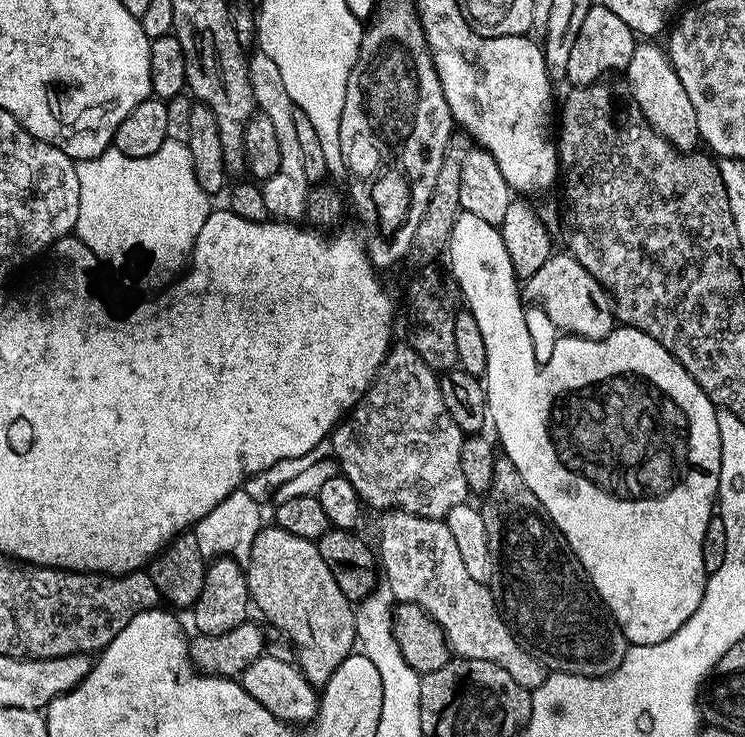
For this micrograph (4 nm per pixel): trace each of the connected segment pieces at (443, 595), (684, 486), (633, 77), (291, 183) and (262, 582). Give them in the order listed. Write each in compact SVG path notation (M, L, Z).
M401 508L385 511L380 520L380 548L378 544L378 564L382 576L388 579L387 591L402 604L416 604L433 622L444 631L449 649L457 657L466 660L485 660L494 662L518 682L518 686L529 690L542 686L546 669L544 664L532 655L516 638L515 632L508 627L498 607L498 601L490 591L489 585L474 582L462 563L462 557L454 538L450 535L450 526L444 520L426 518L418 514L403 512Z
M461 211L461 212L460 212L460 214L459 214L459 216L458 216L458 218L457 218L457 220L456 220L456 221L455 221L455 222L454 222L454 226L453 226L453 232L452 232L452 233L451 233L451 234L450 234L450 238L449 238L449 242L448 242L448 246L447 246L447 251L446 251L446 259L447 259L447 258L448 258L448 264L449 264L449 266L450 266L450 267L452 267L452 269L450 269L450 275L451 275L451 277L452 277L452 279L453 279L453 280L455 280L455 281L456 281L456 286L457 286L457 289L458 289L458 292L459 292L459 295L460 295L460 296L461 296L461 297L462 297L462 300L463 300L463 295L464 295L464 300L465 300L465 302L466 302L466 303L468 303L468 304L465 304L465 305L466 305L466 308L467 308L467 311L470 311L470 312L472 312L472 313L473 313L473 314L474 314L474 322L478 322L478 330L482 330L482 342L486 342L486 370L485 370L485 371L484 371L484 374L483 374L483 379L484 379L484 380L485 380L485 381L486 381L486 391L487 391L487 394L488 394L488 414L489 414L489 417L490 417L490 420L491 420L491 423L492 423L492 424L493 424L493 425L494 425L494 424L495 424L495 423L496 423L496 436L497 436L497 437L496 437L496 436L495 436L495 439L496 439L496 440L497 440L497 441L498 441L498 444L499 444L499 440L498 440L498 439L500 439L500 444L501 444L501 445L500 445L500 444L499 444L499 447L500 447L500 448L501 448L501 449L502 449L502 452L503 452L503 448L502 448L502 447L504 447L504 452L503 452L503 455L504 455L504 456L505 456L505 457L506 457L506 458L507 458L507 459L508 459L508 460L509 460L509 461L510 461L510 462L514 462L514 466L515 466L515 467L516 467L516 469L517 469L517 470L518 470L518 474L522 474L522 482L526 482L526 486L530 486L530 490L534 490L534 494L535 494L535 495L536 495L536 497L537 497L537 498L538 498L538 502L542 502L542 506L543 506L543 507L544 507L544 509L545 509L545 510L546 510L546 514L547 514L547 515L548 515L548 516L549 516L549 517L550 517L550 518L551 518L551 520L552 520L552 525L554 525L554 527L555 527L555 528L557 528L557 529L558 529L558 531L560 531L560 533L561 533L561 534L563 534L563 535L564 535L564 537L565 537L565 538L566 538L566 542L567 542L567 543L568 543L568 545L569 545L569 546L570 546L570 550L571 550L571 551L572 551L572 553L573 553L573 554L575 554L575 555L576 555L576 557L577 557L577 558L578 558L578 562L579 562L579 563L580 563L580 564L581 564L581 565L582 565L582 567L584 567L584 569L585 569L585 570L586 570L586 574L587 574L587 575L588 575L588 577L589 577L589 578L591 578L591 579L592 579L592 584L593 584L593 585L594 585L594 586L595 586L595 588L596 588L596 593L598 593L598 594L599 594L599 596L600 596L600 599L601 599L601 600L603 600L603 601L604 601L604 607L605 607L605 608L607 608L607 609L608 609L608 611L609 611L609 612L611 612L611 613L612 613L612 618L613 618L613 620L615 620L615 622L616 622L616 625L617 625L617 626L618 626L618 627L619 627L619 628L621 628L621 629L622 629L622 630L623 630L623 632L624 632L624 637L625 637L625 638L627 638L627 639L628 639L628 643L629 643L629 645L632 645L632 646L635 646L635 645L638 645L638 644L657 644L657 643L658 643L658 642L662 642L662 641L663 641L663 640L665 640L665 639L666 639L666 638L670 638L670 634L674 634L674 630L678 630L678 629L679 629L679 628L680 628L680 627L681 627L681 626L683 626L683 624L684 624L684 623L685 623L685 622L686 622L686 618L690 618L690 614L694 614L694 613L695 613L695 612L696 612L696 611L697 611L697 610L698 610L698 602L702 602L702 598L703 598L703 597L704 597L704 587L705 587L705 586L706 586L706 582L707 582L707 581L708 581L708 577L709 577L709 575L710 575L710 574L709 574L709 572L708 572L708 571L707 571L707 570L706 570L706 569L705 569L705 568L704 568L704 539L705 539L705 538L706 538L706 530L707 530L707 529L708 529L708 523L709 523L709 522L710 522L710 521L711 521L711 520L713 520L713 518L714 518L714 509L715 509L715 508L716 508L716 507L717 507L717 504L718 504L718 493L719 493L719 491L720 491L720 427L719 427L719 426L718 426L718 409L717 409L717 407L716 407L716 405L715 405L715 404L713 404L713 403L712 403L712 401L711 401L711 400L709 400L709 399L707 399L707 398L699 398L699 399L700 399L700 400L684 400L684 401L682 401L682 402L681 402L681 404L680 404L680 408L676 408L676 376L681 376L681 377L683 377L683 376L684 376L684 375L685 375L685 370L684 370L684 367L682 367L682 366L681 366L681 365L680 365L680 364L679 364L679 363L678 363L678 361L676 361L676 360L675 360L675 358L674 358L674 357L673 357L673 356L672 356L672 355L670 355L670 353L668 353L668 352L667 352L667 351L666 351L666 349L665 349L665 348L663 348L663 347L662 347L662 345L661 345L661 344L659 344L659 342L657 342L657 340L655 340L655 339L654 339L654 338L650 338L650 334L646 334L646 333L645 333L645 332L643 332L643 331L642 331L642 330L638 330L638 329L637 329L637 328L629 328L629 327L627 327L627 326L620 326L620 327L617 327L617 328L616 328L616 329L615 329L615 330L613 330L613 331L612 331L612 333L611 333L611 334L609 334L609 335L608 335L608 336L607 336L607 337L606 337L606 338L605 338L605 340L584 340L584 339L583 339L583 338L581 338L581 337L580 337L580 336L570 336L570 335L567 335L567 334L564 334L564 335L561 335L561 336L560 336L560 337L559 337L559 338L560 338L560 339L561 339L561 340L560 340L560 341L558 341L558 342L557 342L557 344L556 344L556 345L554 345L554 346L553 346L553 348L552 348L552 353L550 353L550 354L549 354L549 356L548 356L548 361L546 361L546 362L545 362L545 364L544 364L544 365L542 365L542 366L541 366L541 368L540 368L540 364L539 364L539 362L538 362L538 361L536 361L536 348L535 348L535 346L534 346L534 345L532 345L532 332L531 332L531 330L530 330L530 329L528 329L528 320L527 320L527 318L526 318L526 317L524 317L524 308L523 308L523 306L522 306L522 305L520 305L520 292L519 292L519 290L518 290L518 289L516 289L516 285L518 285L518 279L517 279L517 276L516 276L516 274L515 274L515 270L514 270L514 266L512 266L512 265L511 265L511 260L510 260L510 254L508 254L508 253L507 253L507 252L506 252L506 245L505 245L505 243L504 243L504 241L503 241L503 240L502 240L502 234L501 234L501 233L500 233L500 229L499 229L499 227L497 227L497 225L495 225L495 224L491 224L491 223L490 223L490 222L486 222L486 221L484 221L484 220L483 220L483 218L477 218L477 217L476 217L476 215L475 215L475 214L470 214L470 213L469 213L469 212L465 212L465 211Z
M656 42L637 43L634 54L626 69L628 76L627 91L633 102L642 110L648 124L662 138L666 138L680 152L691 152L701 143L698 130L698 117L694 114L694 105L678 82L678 74L668 60L668 53Z
M256 50L248 56L248 77L254 90L257 109L264 112L266 118L270 118L270 123L278 134L278 170L262 184L262 198L266 202L266 210L269 217L280 222L303 221L306 216L310 181L306 174L306 166L302 166L302 146L298 143L298 130L294 127L296 109L292 106L290 94L286 94L286 85L282 82L278 65L264 52Z
M264 526L257 538L254 539L253 549L250 550L249 562L246 565L248 591L251 603L265 616L271 627L285 632L296 647L296 664L300 673L313 686L323 686L342 666L347 656L353 655L357 647L356 613L353 601L342 594L342 586L334 582L334 574L330 574L330 566L322 562L322 554L318 554L315 543L306 538L298 538L290 534L290 530L282 530L275 526Z

